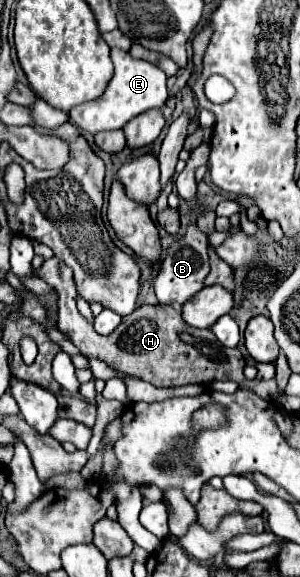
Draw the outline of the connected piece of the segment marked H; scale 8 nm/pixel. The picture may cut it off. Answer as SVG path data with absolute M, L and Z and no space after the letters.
M52 257L42 263L38 277L52 285L58 293L58 329L70 337L70 341L86 357L96 357L112 367L116 373L126 377L142 379L154 387L180 387L188 383L212 383L212 381L236 381L240 389L250 389L266 401L276 401L280 389L274 379L270 381L246 381L244 377L244 357L238 349L228 349L210 329L194 329L184 323L176 305L140 305L128 317L122 317L122 323L110 335L98 335L90 321L86 321L76 309L76 285L72 279L70 267L66 267L58 257Z

